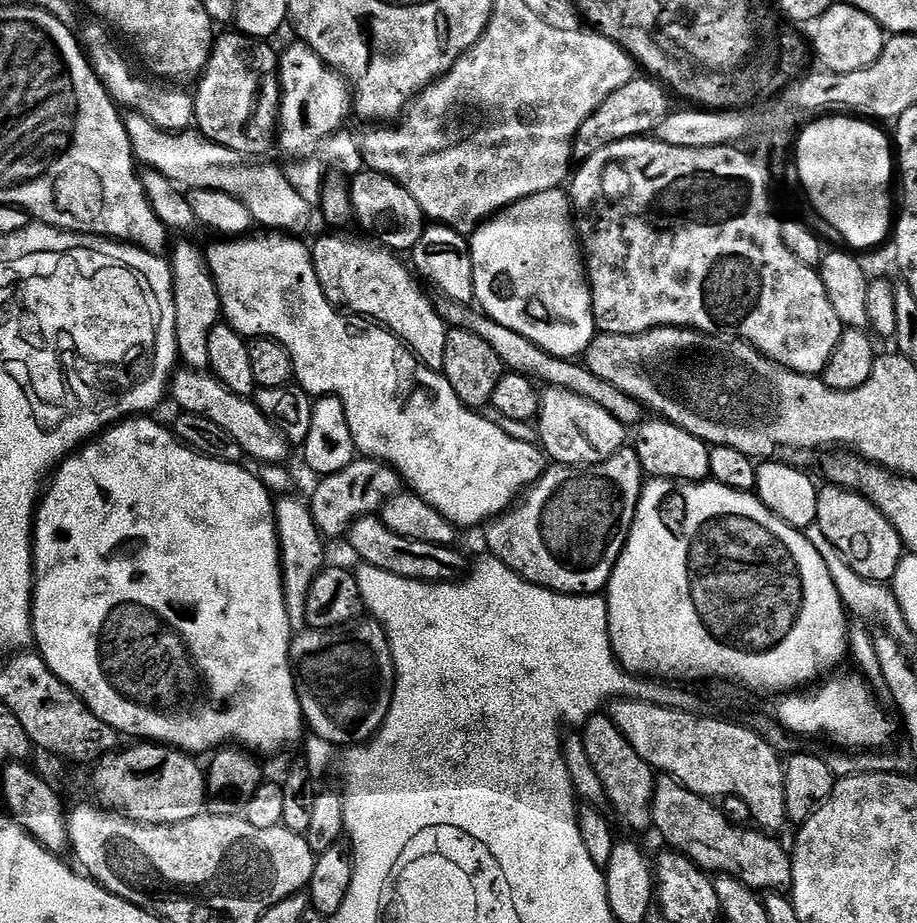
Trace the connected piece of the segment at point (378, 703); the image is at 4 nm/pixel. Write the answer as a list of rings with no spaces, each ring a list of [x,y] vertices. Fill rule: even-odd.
[[[375,618],[357,619],[337,628],[308,628],[293,639],[290,658],[296,676],[296,693],[302,706],[304,723],[329,745],[359,746],[372,739],[384,725],[396,689],[396,663],[392,661],[392,646],[388,635]]]

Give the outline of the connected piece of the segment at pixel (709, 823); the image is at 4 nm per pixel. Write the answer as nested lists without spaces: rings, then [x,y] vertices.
[[[673,776],[656,777],[652,799],[652,823],[669,849],[689,856],[699,868],[709,874],[736,876],[746,886],[757,890],[784,890],[792,883],[792,857],[787,847],[779,844],[775,835],[755,827],[739,828],[731,824],[707,796],[690,791]]]

